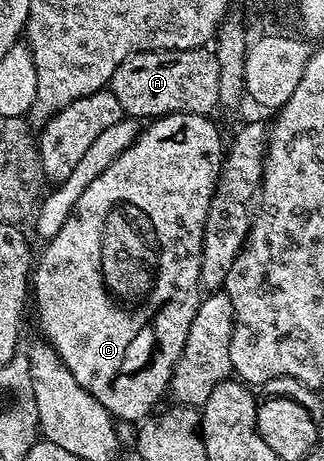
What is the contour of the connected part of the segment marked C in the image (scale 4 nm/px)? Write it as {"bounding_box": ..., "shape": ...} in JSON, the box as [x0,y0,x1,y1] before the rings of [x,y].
{"bounding_box":[30,113,226,423],"shape":[[[171,113],[165,117],[157,117],[151,122],[152,125],[143,130],[140,136],[136,138],[128,149],[122,151],[120,155],[114,159],[110,167],[106,168],[106,171],[102,172],[102,175],[98,175],[96,179],[88,187],[86,191],[82,192],[82,197],[78,199],[78,203],[74,204],[74,209],[70,211],[69,218],[66,219],[66,223],[63,224],[62,229],[58,231],[56,235],[46,241],[44,246],[44,254],[39,254],[38,260],[34,265],[34,272],[30,278],[31,288],[34,290],[34,305],[36,301],[36,317],[40,320],[40,329],[43,336],[46,338],[48,344],[58,351],[58,355],[62,359],[62,363],[66,363],[66,367],[70,367],[70,375],[74,375],[74,379],[78,379],[78,383],[86,391],[90,391],[90,395],[94,395],[94,399],[98,399],[98,403],[102,403],[102,407],[106,407],[106,411],[111,413],[113,418],[117,422],[120,421],[136,421],[140,423],[145,420],[161,404],[159,403],[163,397],[169,392],[172,383],[172,372],[174,367],[178,363],[178,359],[182,355],[182,347],[186,347],[186,335],[190,335],[190,323],[194,323],[194,315],[198,311],[202,300],[202,290],[200,288],[200,268],[202,267],[202,235],[204,234],[204,224],[208,218],[208,212],[210,211],[210,199],[214,195],[216,190],[216,181],[220,177],[220,167],[224,164],[224,155],[226,152],[226,141],[220,138],[220,129],[212,122],[211,116],[202,113]]]}

